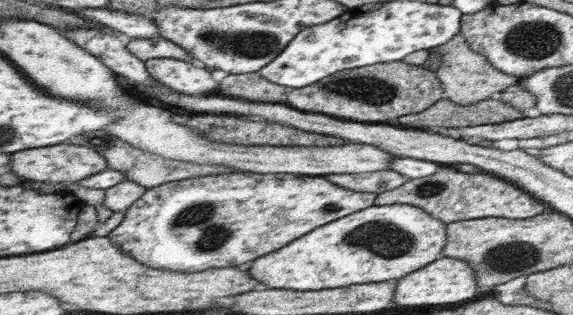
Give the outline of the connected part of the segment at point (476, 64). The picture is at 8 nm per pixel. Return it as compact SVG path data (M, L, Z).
M463 35L455 36L453 40L439 46L437 50L441 52L441 65L435 69L435 73L437 73L438 80L442 82L442 88L447 93L445 97L459 105L477 104L479 101L491 98L493 93L501 93L503 89L518 83L518 77L503 73L502 70L491 65L486 54L471 50Z

